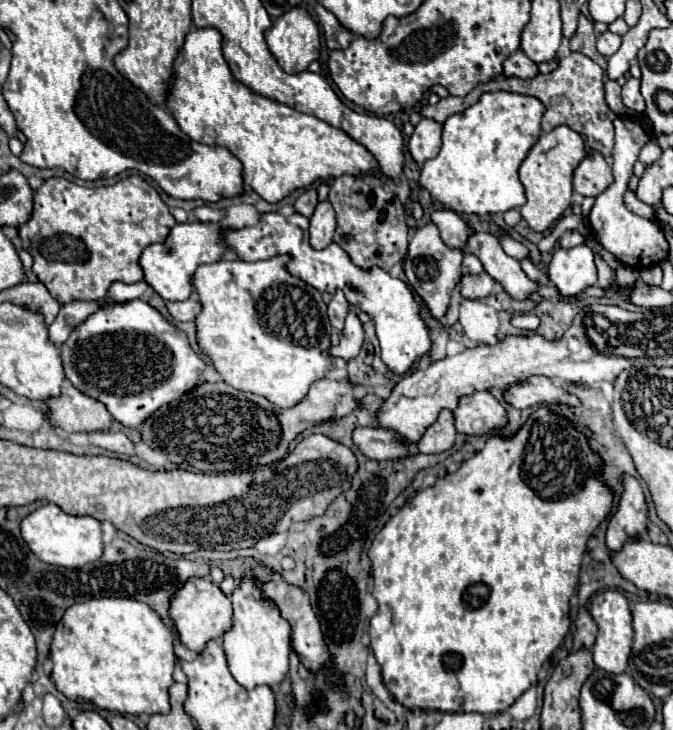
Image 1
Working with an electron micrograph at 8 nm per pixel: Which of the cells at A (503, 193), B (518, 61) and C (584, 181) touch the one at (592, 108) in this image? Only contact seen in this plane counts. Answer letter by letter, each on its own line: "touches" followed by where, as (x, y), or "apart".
A: touches (509, 91)
B: touches (520, 77)
C: touches (600, 154)

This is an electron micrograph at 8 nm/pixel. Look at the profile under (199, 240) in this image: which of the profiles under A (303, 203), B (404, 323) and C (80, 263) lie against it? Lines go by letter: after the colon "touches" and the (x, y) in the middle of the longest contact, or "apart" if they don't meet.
A: apart
B: touches (223, 240)
C: touches (147, 246)

